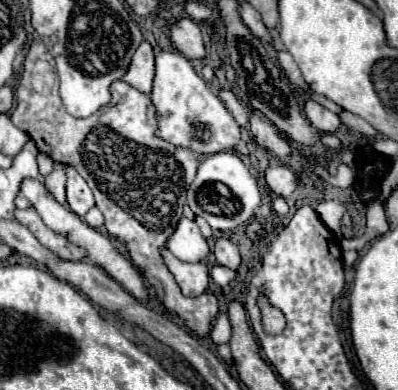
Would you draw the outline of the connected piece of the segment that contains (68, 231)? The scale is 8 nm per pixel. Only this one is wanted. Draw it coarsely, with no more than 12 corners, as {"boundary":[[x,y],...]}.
{"boundary":[[37,178],[21,194],[53,232],[87,250],[139,302],[149,300],[143,274],[109,236],[87,226],[49,196]]}

